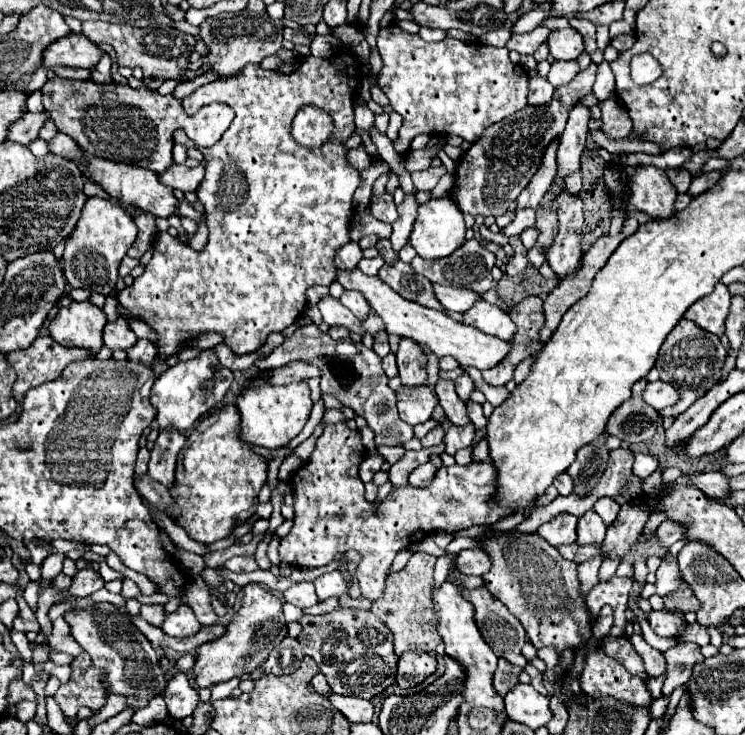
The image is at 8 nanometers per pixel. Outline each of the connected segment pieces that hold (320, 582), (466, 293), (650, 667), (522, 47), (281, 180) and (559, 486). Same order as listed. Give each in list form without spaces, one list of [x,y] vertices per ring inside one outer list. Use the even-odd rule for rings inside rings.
[[[334,570],[330,574],[324,574],[320,578],[314,580],[314,586],[316,586],[316,594],[318,594],[318,602],[326,600],[326,598],[332,598],[332,596],[342,596],[350,590],[352,584],[348,584],[342,576],[340,570]]]
[[[434,284],[434,292],[436,298],[452,312],[460,312],[464,314],[466,310],[470,310],[470,306],[474,306],[474,302],[478,302],[482,296],[474,294],[474,290],[462,290],[462,288],[448,288],[448,286],[440,286]]]
[[[634,634],[632,636],[632,646],[638,650],[638,654],[644,658],[644,668],[648,672],[650,678],[658,678],[666,672],[666,660],[662,656],[662,652],[654,650],[652,646],[646,644],[646,640],[640,636],[640,634]]]
[[[538,26],[538,28],[534,28],[534,30],[528,32],[528,34],[512,36],[512,38],[508,40],[506,48],[508,48],[508,50],[516,50],[516,52],[520,52],[520,54],[534,54],[536,48],[548,38],[548,34],[550,34],[548,28]]]
[[[338,52],[336,56],[332,58],[314,58],[314,56],[306,56],[302,58],[302,64],[298,66],[296,72],[292,72],[290,76],[284,76],[276,70],[264,70],[260,64],[258,66],[246,66],[246,70],[242,70],[242,74],[234,74],[234,78],[220,78],[216,82],[210,82],[202,88],[198,88],[196,92],[192,92],[190,96],[186,96],[182,100],[182,108],[186,110],[186,114],[196,114],[202,106],[210,104],[210,102],[224,102],[228,104],[236,118],[232,122],[232,126],[222,134],[220,142],[216,142],[214,146],[210,148],[198,148],[204,158],[206,158],[206,176],[202,180],[202,184],[198,186],[196,194],[198,194],[198,200],[204,204],[204,216],[206,216],[206,224],[208,224],[208,232],[210,232],[210,240],[204,248],[204,252],[194,252],[190,246],[186,244],[180,244],[178,236],[170,236],[170,234],[158,234],[156,242],[154,242],[154,254],[152,254],[152,260],[150,264],[146,266],[144,274],[138,276],[134,280],[134,284],[130,288],[124,288],[118,292],[118,302],[130,310],[132,314],[138,314],[144,318],[144,322],[148,326],[152,326],[160,340],[158,340],[158,352],[162,354],[176,354],[186,340],[190,338],[196,338],[200,336],[202,332],[208,332],[208,330],[214,330],[214,332],[220,332],[224,336],[224,342],[232,348],[234,354],[242,356],[242,354],[250,354],[250,352],[256,352],[260,350],[260,346],[264,346],[266,338],[270,332],[282,332],[284,328],[288,328],[306,308],[306,290],[314,284],[326,284],[330,286],[330,282],[334,280],[334,274],[336,274],[336,264],[334,264],[334,254],[340,246],[344,246],[346,242],[350,242],[350,222],[352,222],[352,212],[354,212],[354,206],[352,206],[352,196],[356,192],[356,188],[360,186],[360,172],[354,170],[348,162],[346,162],[346,148],[342,146],[342,142],[346,138],[352,136],[354,132],[354,92],[356,92],[356,82],[358,82],[358,76],[360,76],[360,64],[356,62],[356,58],[348,52]],[[302,106],[316,106],[320,110],[328,110],[328,114],[332,116],[332,122],[334,122],[334,134],[330,136],[330,142],[326,142],[324,148],[318,148],[318,152],[310,150],[310,148],[302,148],[302,144],[294,142],[292,134],[290,134],[290,126],[292,126],[292,120],[296,116],[296,112],[302,108]]]
[[[567,472],[560,474],[553,482],[553,485],[562,496],[568,496],[573,492],[573,480]]]

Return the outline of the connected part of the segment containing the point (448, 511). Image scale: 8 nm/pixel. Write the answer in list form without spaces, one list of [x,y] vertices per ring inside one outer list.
[[[328,424],[324,428],[324,434],[316,440],[314,452],[310,454],[308,462],[300,466],[292,476],[292,494],[294,494],[294,526],[286,538],[280,540],[280,560],[288,562],[292,566],[300,568],[318,568],[326,566],[334,560],[338,552],[346,552],[346,548],[354,548],[362,554],[362,562],[358,564],[358,582],[362,588],[362,596],[368,600],[378,600],[384,590],[386,572],[398,554],[398,550],[422,540],[432,530],[446,530],[446,532],[458,532],[470,526],[490,526],[498,520],[512,516],[514,510],[502,510],[502,506],[486,506],[486,498],[494,494],[494,466],[492,462],[470,462],[466,466],[442,466],[432,484],[428,488],[394,488],[390,496],[380,504],[378,512],[374,512],[374,506],[366,502],[364,498],[364,482],[358,476],[358,466],[362,458],[366,456],[366,450],[360,442],[360,434],[350,430],[346,424]]]

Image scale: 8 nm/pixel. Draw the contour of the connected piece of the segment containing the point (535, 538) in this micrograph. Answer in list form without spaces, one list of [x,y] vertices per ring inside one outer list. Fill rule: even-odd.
[[[498,532],[498,534],[486,534],[480,538],[480,548],[490,556],[492,568],[482,576],[484,586],[502,602],[508,606],[508,610],[522,622],[528,640],[534,644],[534,648],[552,646],[558,654],[558,662],[562,660],[564,650],[572,650],[576,656],[578,650],[588,646],[592,638],[592,626],[594,616],[590,614],[586,606],[586,596],[580,592],[580,580],[578,580],[578,564],[564,560],[556,548],[552,548],[542,536],[538,534],[522,534],[522,532]]]

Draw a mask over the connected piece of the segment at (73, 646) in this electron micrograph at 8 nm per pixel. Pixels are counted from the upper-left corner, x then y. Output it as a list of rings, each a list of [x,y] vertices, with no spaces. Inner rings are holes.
[[[62,618],[52,622],[52,634],[48,638],[48,644],[56,652],[68,652],[72,656],[78,656],[82,652],[82,646],[78,646],[78,642],[72,638],[70,626]]]

